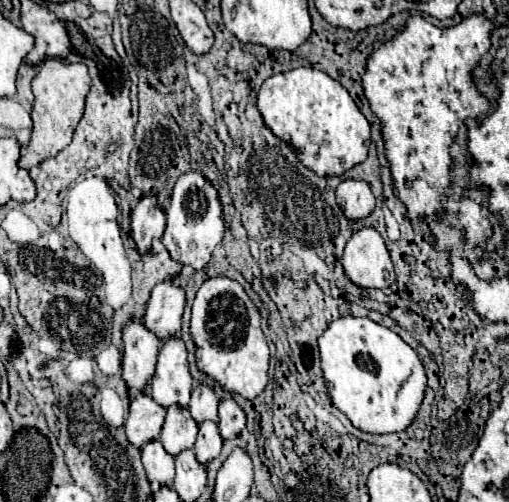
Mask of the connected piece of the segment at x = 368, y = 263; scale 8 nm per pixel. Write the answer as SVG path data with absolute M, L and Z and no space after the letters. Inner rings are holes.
M361 229L351 235L343 253L343 269L355 285L365 289L385 289L395 281L389 251L375 229Z

